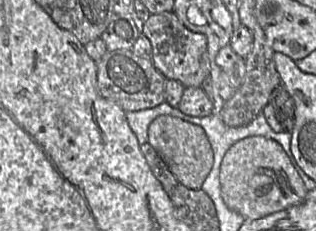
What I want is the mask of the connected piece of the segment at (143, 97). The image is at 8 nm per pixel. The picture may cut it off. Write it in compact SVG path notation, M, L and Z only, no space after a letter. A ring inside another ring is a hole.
M131 49L107 51L97 63L97 89L125 112L149 109L165 102L166 78L155 68L151 58L136 55Z

